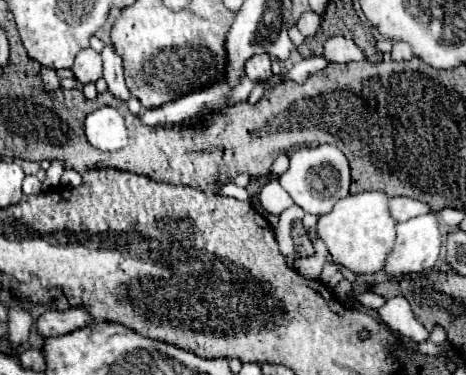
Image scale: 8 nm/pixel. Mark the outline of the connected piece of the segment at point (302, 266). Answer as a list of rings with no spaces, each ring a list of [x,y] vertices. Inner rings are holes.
[[[317,236],[315,240],[315,256],[311,258],[297,258],[293,262],[293,268],[307,280],[317,280],[321,270],[323,270],[323,264],[325,264],[325,256],[327,256],[327,246],[325,242]]]

